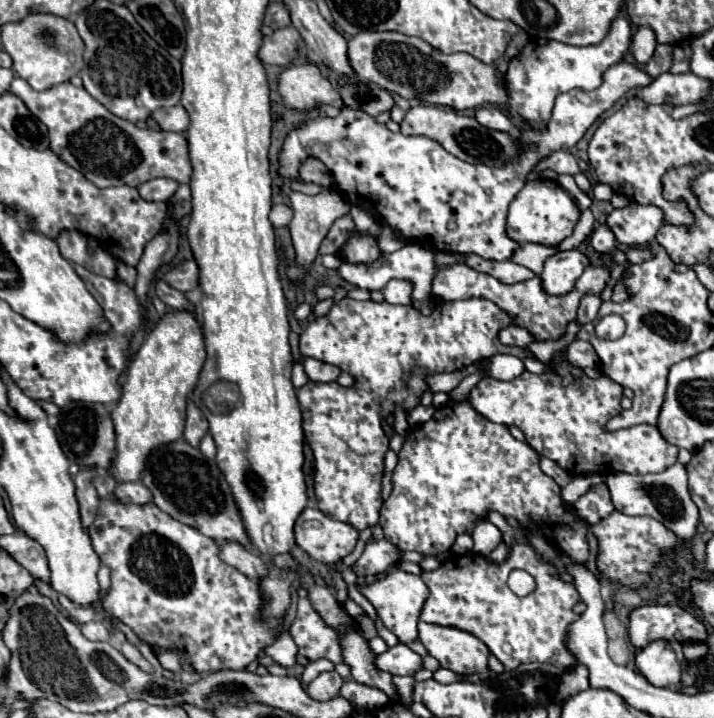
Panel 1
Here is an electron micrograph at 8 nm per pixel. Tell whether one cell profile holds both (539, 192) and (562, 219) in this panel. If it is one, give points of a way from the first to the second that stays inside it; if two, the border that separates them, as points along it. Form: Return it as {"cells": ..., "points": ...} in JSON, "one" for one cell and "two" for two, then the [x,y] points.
{"cells":"one","points":[[552,203],[558,224]]}

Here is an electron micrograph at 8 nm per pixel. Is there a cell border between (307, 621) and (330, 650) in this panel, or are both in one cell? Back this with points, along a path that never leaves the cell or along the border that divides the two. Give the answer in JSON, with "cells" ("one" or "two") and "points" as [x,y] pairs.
{"cells":"one","points":[[334,646]]}

